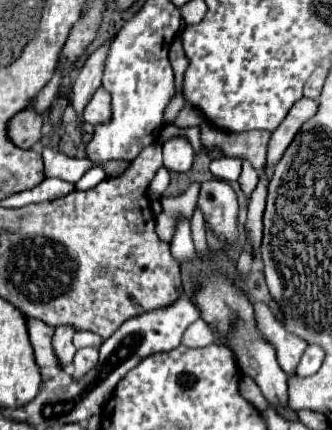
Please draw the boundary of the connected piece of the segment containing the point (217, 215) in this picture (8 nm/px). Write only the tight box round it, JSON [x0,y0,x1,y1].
[198,179,238,243]

